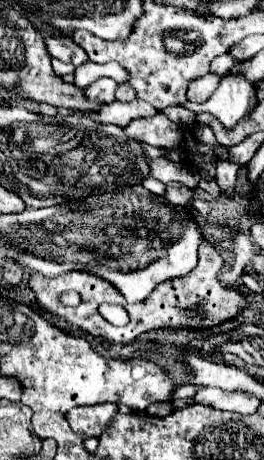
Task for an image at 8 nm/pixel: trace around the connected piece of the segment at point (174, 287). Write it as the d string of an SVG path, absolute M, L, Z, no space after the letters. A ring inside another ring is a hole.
M207 239L201 241L201 245L199 245L199 259L203 259L203 261L197 263L197 267L191 273L159 283L159 287L155 287L153 293L145 301L133 303L133 305L125 303L123 295L109 281L103 281L103 277L95 277L93 273L83 273L83 271L71 271L71 273L63 273L59 277L51 277L51 279L33 271L31 279L29 279L29 287L35 291L35 297L41 307L45 307L49 313L57 315L59 319L67 321L69 325L73 325L73 327L83 325L83 331L87 331L89 335L102 337L113 343L129 343L135 337L139 337L141 333L153 331L153 329L183 329L183 327L211 329L215 325L235 319L239 315L239 311L243 311L247 307L247 299L245 299L243 291L221 285L219 271L223 269L223 257ZM69 289L77 291L83 297L83 303L79 303L76 307L61 305L59 295ZM103 301L121 303L125 307L125 311L129 313L131 321L125 327L115 327L115 325L107 323L105 319L101 319L97 307Z

